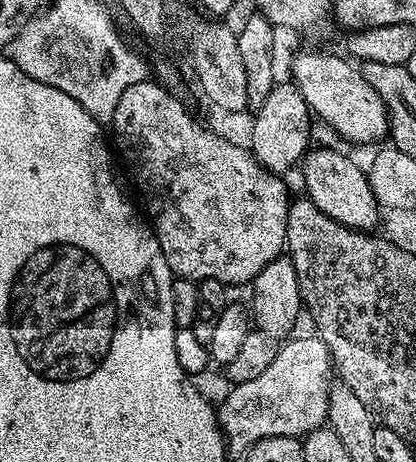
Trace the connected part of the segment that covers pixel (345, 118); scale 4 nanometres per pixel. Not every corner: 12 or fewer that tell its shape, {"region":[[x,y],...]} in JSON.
{"region":[[302,51],[290,67],[311,112],[350,143],[390,129],[349,58]]}

